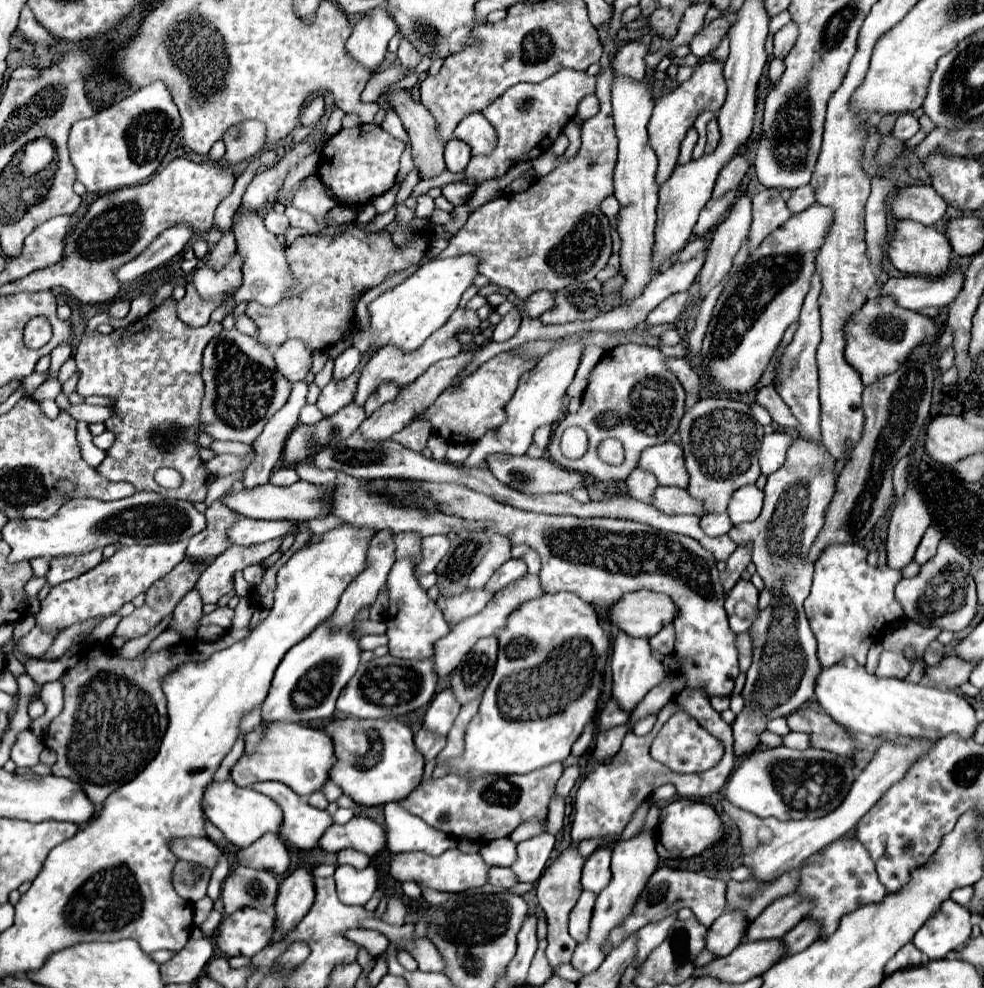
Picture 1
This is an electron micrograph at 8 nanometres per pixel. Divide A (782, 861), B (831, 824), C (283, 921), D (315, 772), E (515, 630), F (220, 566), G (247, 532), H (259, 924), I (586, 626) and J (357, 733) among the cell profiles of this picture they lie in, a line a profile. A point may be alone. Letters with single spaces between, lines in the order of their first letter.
A B
C
D
E I
F
G
H
J

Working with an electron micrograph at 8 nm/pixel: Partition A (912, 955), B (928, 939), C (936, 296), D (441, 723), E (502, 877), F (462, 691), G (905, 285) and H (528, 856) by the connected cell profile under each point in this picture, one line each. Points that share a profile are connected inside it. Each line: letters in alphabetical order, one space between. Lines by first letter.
A
B
C G
D
E
F
H

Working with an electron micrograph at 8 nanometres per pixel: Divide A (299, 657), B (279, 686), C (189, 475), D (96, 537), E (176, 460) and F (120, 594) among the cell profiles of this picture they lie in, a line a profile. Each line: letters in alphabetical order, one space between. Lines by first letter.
A B
C E
D
F

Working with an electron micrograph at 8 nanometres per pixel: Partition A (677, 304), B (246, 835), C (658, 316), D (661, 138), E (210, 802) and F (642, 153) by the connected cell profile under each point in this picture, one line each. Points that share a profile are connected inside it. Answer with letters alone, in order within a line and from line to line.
A C
B E
D
F

